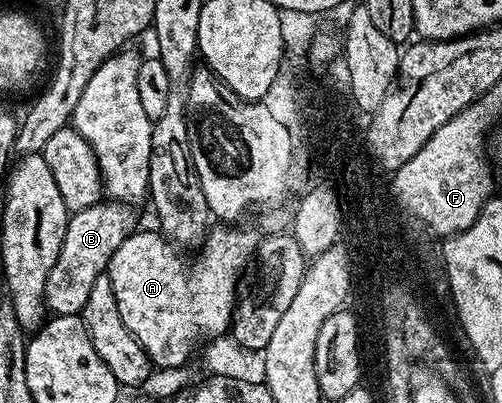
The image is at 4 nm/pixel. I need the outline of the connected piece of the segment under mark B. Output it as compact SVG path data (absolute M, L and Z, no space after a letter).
M101 202L90 206L86 210L78 210L68 217L66 238L62 238L62 250L58 250L58 262L54 262L54 270L46 280L44 303L49 313L57 316L80 316L86 306L86 298L90 298L90 290L99 276L105 275L110 258L114 258L114 250L126 242L126 238L137 231L136 216L127 204L115 202Z

